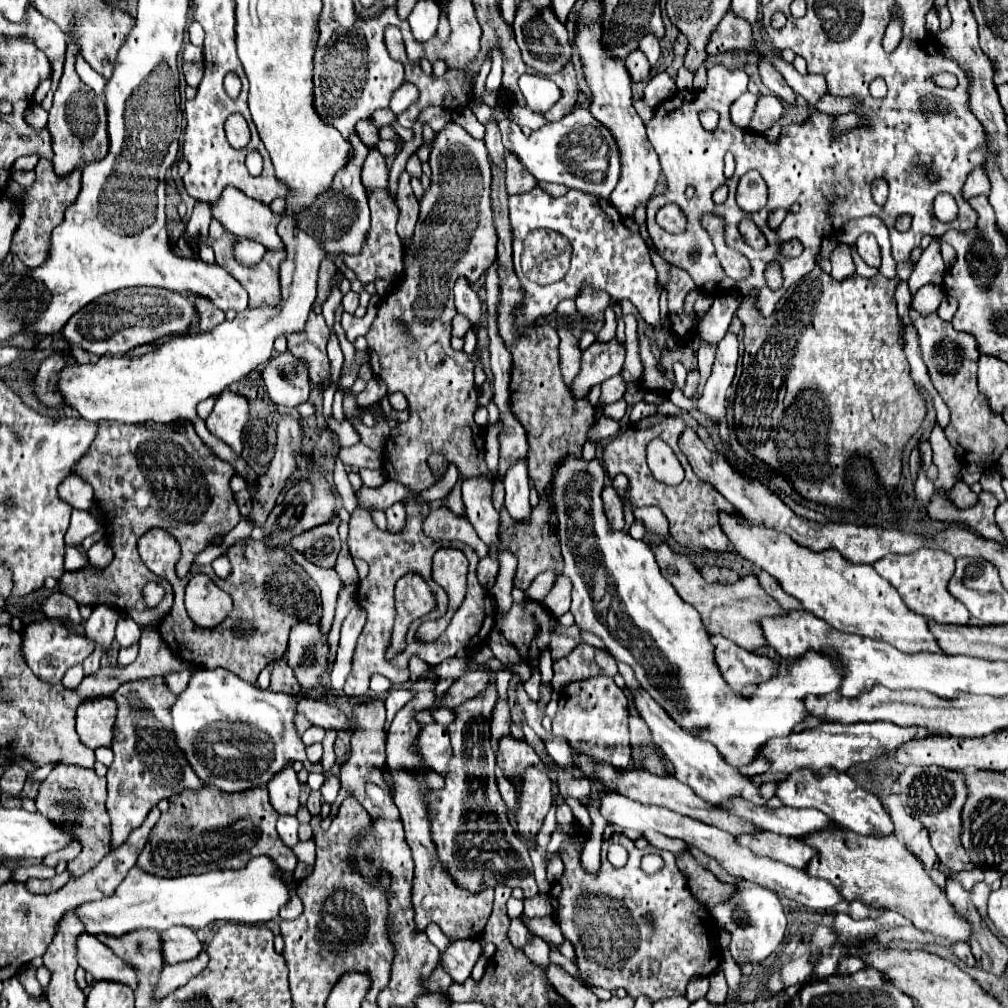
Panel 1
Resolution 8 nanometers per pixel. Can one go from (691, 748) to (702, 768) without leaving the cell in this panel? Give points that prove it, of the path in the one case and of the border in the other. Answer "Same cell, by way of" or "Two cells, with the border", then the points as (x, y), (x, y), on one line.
Same cell, by way of (695, 758)

